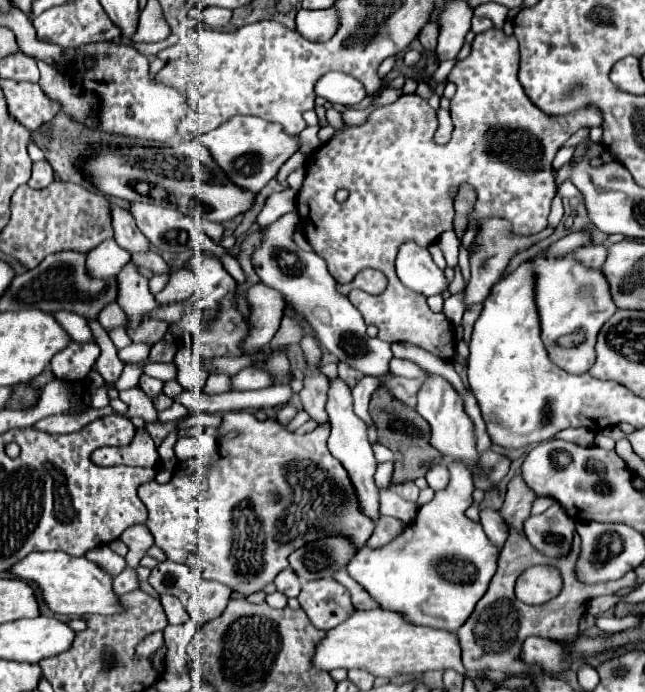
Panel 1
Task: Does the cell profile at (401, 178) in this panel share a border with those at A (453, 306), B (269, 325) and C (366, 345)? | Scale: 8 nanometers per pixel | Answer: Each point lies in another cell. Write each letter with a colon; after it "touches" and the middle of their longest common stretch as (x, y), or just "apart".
A: touches (448, 318)
B: apart
C: touches (326, 265)

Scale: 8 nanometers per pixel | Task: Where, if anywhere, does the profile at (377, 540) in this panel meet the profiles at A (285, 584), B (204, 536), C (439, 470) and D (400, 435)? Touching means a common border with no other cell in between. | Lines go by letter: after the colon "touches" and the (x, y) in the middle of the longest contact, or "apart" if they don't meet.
A: apart
B: touches (371, 534)
C: apart
D: apart

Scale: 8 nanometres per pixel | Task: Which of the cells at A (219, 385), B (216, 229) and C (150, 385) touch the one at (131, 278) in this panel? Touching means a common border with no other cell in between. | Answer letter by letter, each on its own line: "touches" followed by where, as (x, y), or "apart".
A: apart
B: apart
C: apart

